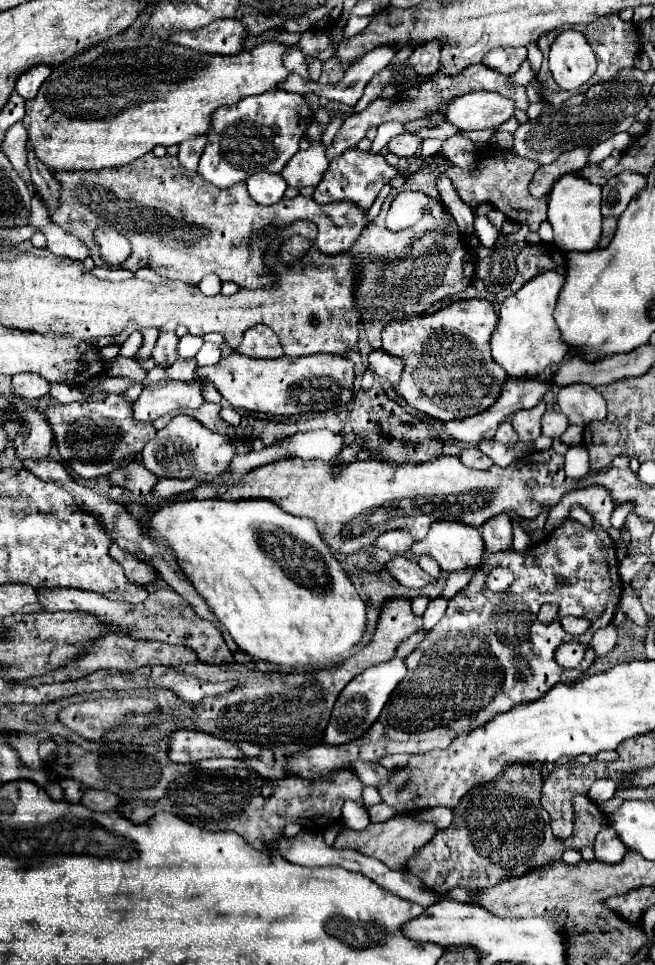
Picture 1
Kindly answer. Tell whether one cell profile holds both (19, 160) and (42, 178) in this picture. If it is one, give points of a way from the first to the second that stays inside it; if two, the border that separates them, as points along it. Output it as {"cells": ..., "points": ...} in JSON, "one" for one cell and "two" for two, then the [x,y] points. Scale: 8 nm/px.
{"cells":"two","points":[[29,150],[27,158],[29,170],[31,170],[31,187]]}

